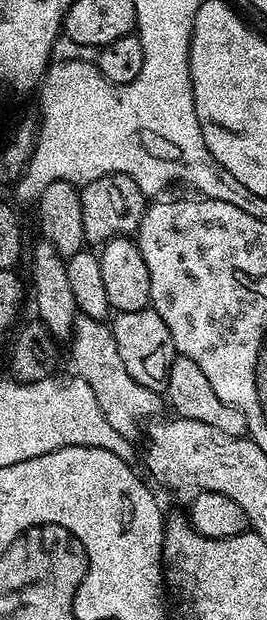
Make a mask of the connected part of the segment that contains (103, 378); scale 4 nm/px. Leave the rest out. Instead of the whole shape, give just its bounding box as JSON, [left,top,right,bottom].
[69,316,165,439]

